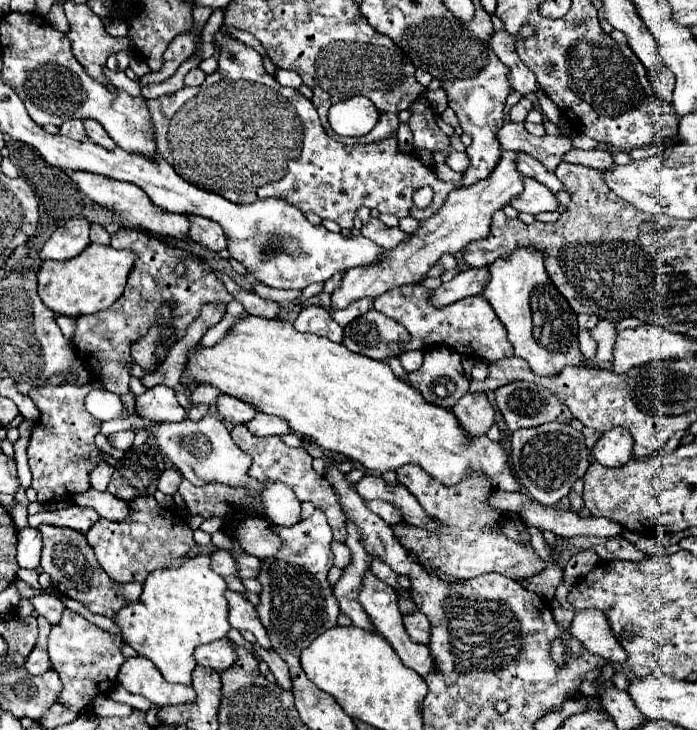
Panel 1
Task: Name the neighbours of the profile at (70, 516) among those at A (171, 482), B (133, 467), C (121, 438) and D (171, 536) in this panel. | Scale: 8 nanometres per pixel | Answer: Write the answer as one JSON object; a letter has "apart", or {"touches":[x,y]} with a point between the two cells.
{"A":"apart","B":"apart","C":"apart","D":{"touches":[92,525]}}

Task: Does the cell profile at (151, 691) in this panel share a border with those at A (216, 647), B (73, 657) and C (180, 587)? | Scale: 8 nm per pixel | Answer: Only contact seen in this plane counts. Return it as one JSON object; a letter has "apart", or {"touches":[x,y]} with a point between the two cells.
{"A":"apart","B":{"touches":[118,671]},"C":{"touches":[161,673]}}

